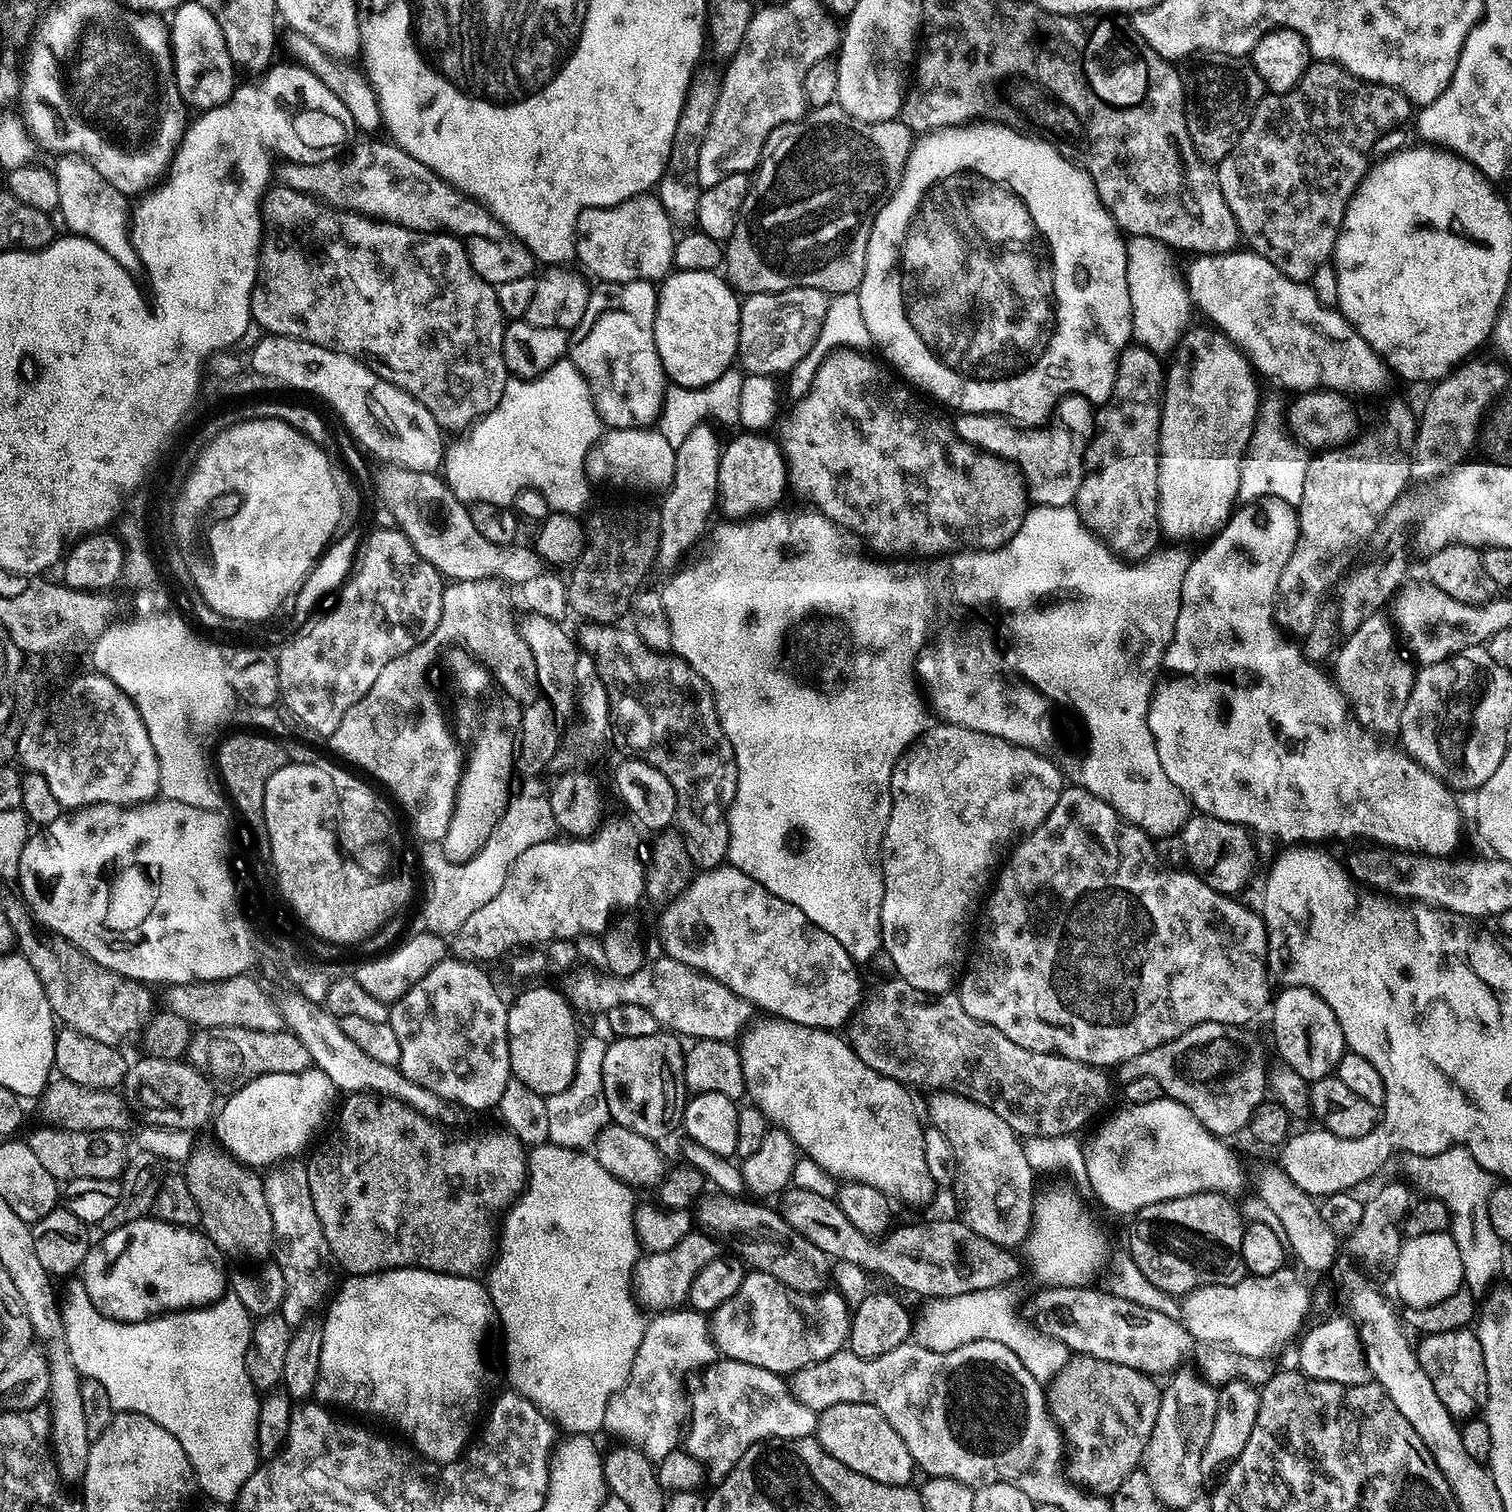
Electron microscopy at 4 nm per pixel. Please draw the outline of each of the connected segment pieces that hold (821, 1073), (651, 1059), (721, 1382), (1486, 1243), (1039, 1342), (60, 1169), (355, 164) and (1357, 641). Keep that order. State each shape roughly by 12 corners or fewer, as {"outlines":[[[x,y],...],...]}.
{"outlines":[[[843,1035],[738,1042],[751,1103],[831,1176],[920,1202],[913,1093]],[[675,1035],[616,1038],[602,1063],[611,1123],[653,1142],[678,1116]],[[720,1358],[682,1448],[713,1481],[758,1442],[815,1433],[781,1373]],[[1459,1146],[1416,1180],[1452,1216],[1469,1292],[1487,1293],[1506,1245],[1490,1226],[1494,1177]],[[995,1291],[933,1299],[914,1340],[935,1352],[1002,1342],[1041,1382],[1068,1347]],[[36,1128],[26,1143],[58,1182],[119,1181],[119,1132]],[[396,144],[316,168],[315,198],[415,232],[505,239],[484,204]],[[1383,611],[1347,633],[1336,682],[1382,734],[1395,733],[1417,669]]]}

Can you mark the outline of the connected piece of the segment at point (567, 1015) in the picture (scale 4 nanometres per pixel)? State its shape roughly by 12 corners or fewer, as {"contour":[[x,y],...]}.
{"contour":[[528,988],[507,1007],[511,1075],[539,1096],[574,1078],[569,997]]}

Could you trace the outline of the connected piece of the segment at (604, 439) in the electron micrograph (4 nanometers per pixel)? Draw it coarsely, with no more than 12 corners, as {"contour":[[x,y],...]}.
{"contour":[[650,426],[607,429],[588,452],[595,483],[662,492],[675,447]]}

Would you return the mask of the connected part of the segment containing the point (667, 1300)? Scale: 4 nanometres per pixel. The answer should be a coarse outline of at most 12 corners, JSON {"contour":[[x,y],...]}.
{"contour":[[694,1230],[671,1250],[636,1265],[645,1309],[672,1310],[688,1298],[702,1266],[721,1255],[717,1237]]}

